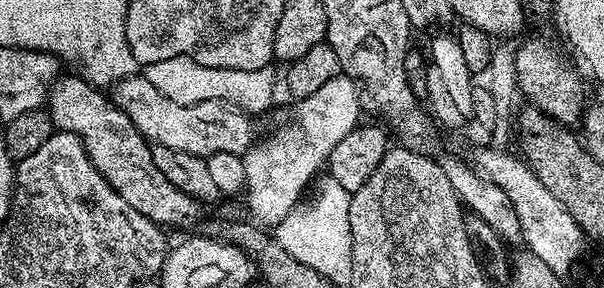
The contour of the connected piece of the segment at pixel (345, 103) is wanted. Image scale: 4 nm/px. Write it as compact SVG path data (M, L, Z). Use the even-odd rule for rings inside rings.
M343 74L330 78L330 82L310 94L310 98L302 98L291 106L292 117L288 120L288 128L274 133L261 144L260 141L253 143L242 156L248 208L264 226L278 225L290 214L292 208L301 202L308 183L317 179L316 171L325 167L334 146L338 146L338 142L342 142L342 138L346 138L346 134L353 132L361 123L359 87L356 81Z

